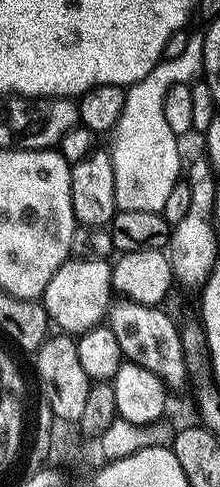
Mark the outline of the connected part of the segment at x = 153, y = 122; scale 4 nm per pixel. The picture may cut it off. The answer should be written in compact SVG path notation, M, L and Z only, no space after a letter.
M192 34L186 43L186 50L178 58L161 60L154 70L150 70L150 74L146 74L146 78L125 91L122 118L118 118L110 136L117 209L162 212L166 198L170 197L170 192L182 176L181 141L166 122L162 101L170 86L195 81L195 76L203 70L204 38L203 35Z

